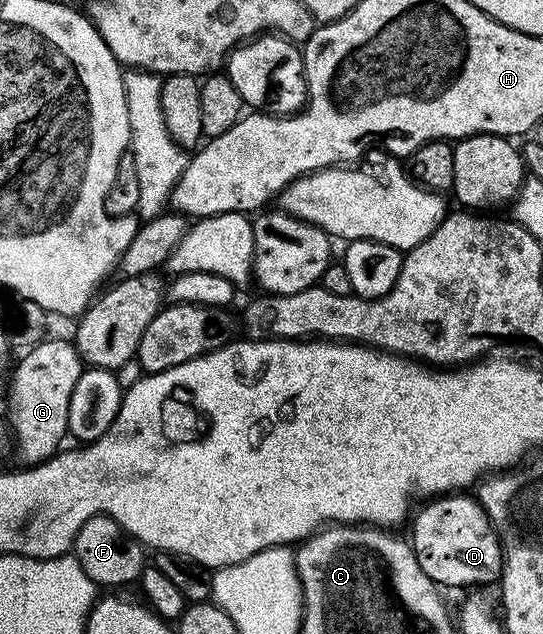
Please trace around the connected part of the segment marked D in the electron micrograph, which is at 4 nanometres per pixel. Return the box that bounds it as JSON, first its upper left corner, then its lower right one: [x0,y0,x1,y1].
[409,493,503,589]

